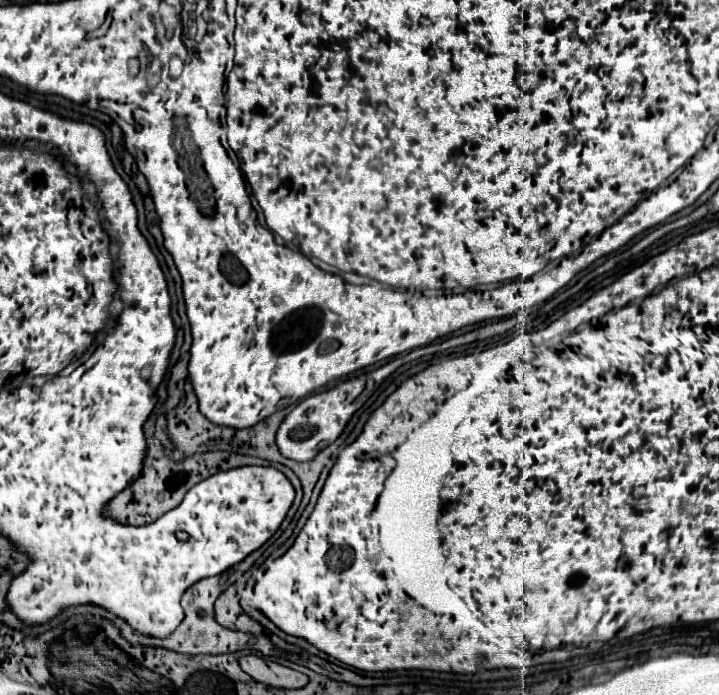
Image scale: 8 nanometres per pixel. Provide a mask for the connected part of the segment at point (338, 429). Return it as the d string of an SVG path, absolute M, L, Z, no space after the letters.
M410 355L406 357L398 357L382 367L378 367L376 371L370 371L366 375L360 375L360 377L352 377L348 381L342 381L338 383L334 389L330 391L322 391L322 393L314 393L310 397L306 397L304 401L300 401L288 415L286 419L282 421L278 433L276 433L276 445L278 445L278 451L292 459L292 461L310 461L314 459L322 449L326 449L330 443L334 443L340 433L344 431L344 427L348 425L348 421L352 419L352 415L356 413L356 405L352 405L352 401L364 391L366 387L366 381L372 379L376 387L379 386L392 371L396 371L402 363L408 363L410 361Z

